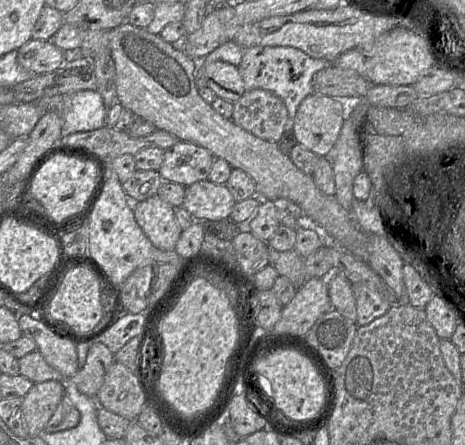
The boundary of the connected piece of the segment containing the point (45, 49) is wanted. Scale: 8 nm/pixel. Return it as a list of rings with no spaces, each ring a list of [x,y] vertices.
[[[30,39],[17,50],[18,64],[36,75],[55,71],[68,56],[50,40]]]

